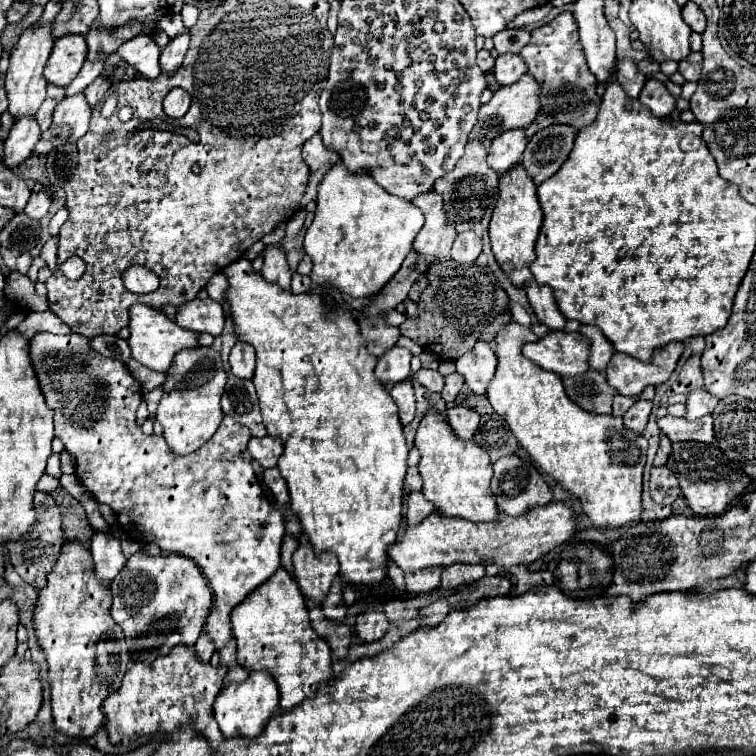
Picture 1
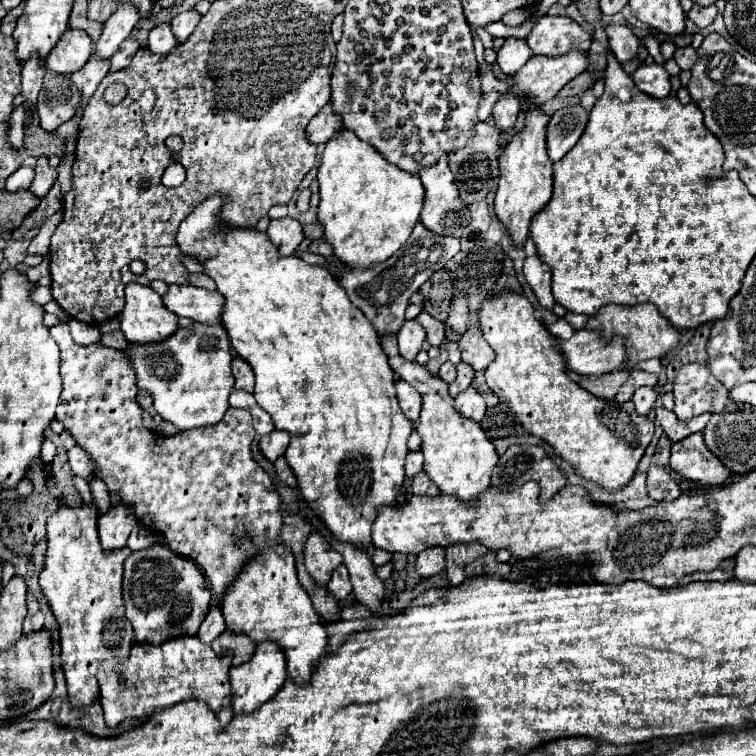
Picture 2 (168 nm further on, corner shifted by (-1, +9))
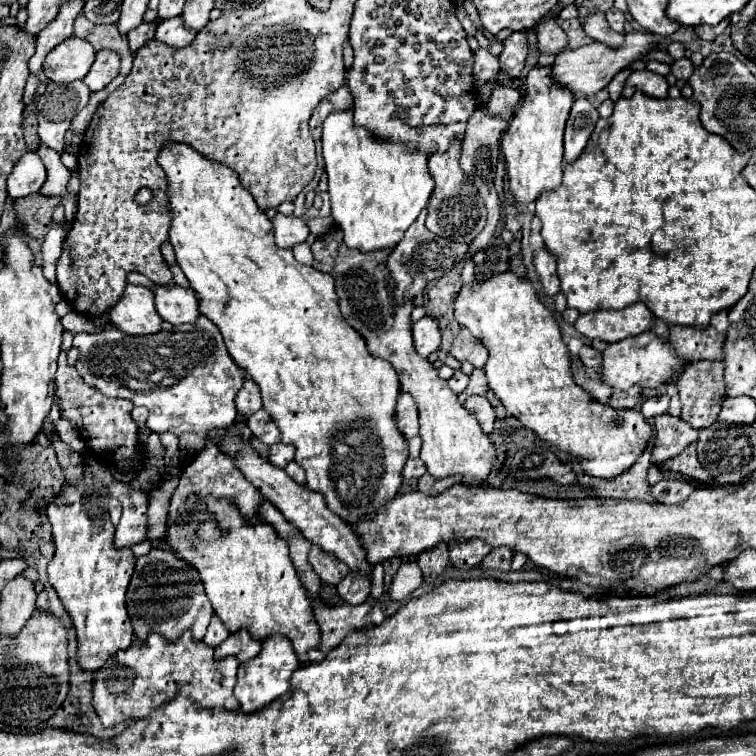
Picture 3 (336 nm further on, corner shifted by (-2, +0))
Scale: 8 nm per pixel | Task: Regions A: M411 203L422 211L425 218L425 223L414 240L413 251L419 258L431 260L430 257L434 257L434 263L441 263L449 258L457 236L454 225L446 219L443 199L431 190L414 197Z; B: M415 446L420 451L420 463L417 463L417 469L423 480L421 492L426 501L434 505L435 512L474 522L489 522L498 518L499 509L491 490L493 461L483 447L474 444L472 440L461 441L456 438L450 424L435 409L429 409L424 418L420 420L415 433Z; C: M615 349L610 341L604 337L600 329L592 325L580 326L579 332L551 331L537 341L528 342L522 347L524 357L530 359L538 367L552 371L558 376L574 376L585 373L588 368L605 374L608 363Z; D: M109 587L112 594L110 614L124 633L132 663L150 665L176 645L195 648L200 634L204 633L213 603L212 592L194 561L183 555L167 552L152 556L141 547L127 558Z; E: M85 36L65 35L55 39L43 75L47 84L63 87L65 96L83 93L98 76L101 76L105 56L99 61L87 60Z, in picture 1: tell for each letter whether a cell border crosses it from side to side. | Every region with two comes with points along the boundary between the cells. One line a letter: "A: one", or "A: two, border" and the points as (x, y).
A: one
B: one
C: two, border (578, 332), (589, 345), (587, 355), (589, 367)
D: one
E: two, border (86, 59), (77, 75), (65, 88)

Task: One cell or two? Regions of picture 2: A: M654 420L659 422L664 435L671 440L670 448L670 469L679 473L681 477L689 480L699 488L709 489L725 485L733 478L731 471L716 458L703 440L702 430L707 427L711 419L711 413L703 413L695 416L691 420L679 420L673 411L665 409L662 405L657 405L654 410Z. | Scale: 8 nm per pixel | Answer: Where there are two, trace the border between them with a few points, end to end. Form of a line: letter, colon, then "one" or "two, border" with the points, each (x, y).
A: two, border (701, 433), (696, 431), (672, 443)

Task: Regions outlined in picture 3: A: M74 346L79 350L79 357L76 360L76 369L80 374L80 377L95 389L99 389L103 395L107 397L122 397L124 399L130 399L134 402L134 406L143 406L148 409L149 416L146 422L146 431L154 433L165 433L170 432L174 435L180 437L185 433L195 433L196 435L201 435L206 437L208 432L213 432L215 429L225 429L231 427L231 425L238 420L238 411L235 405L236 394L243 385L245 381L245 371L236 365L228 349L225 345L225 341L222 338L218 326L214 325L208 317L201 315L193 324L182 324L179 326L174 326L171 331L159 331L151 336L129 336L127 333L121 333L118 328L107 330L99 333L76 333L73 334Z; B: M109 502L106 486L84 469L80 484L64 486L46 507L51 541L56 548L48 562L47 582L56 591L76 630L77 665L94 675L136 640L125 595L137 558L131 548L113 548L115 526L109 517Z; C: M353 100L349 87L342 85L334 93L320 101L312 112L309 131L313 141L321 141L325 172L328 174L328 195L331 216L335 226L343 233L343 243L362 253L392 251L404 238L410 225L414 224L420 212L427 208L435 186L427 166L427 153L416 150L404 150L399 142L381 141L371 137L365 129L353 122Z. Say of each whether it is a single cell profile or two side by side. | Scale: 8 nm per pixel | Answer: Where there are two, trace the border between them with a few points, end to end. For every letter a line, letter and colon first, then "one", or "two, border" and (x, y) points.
A: one
B: one
C: two, border (350, 110), (332, 112), (323, 121), (321, 140)

